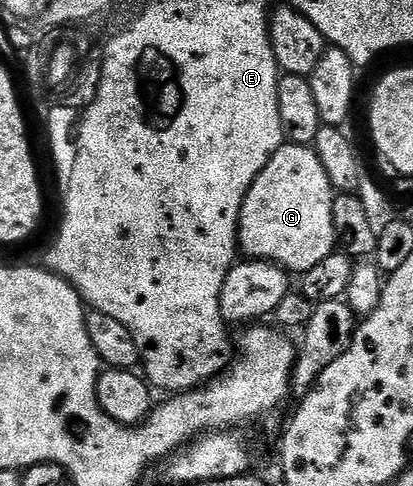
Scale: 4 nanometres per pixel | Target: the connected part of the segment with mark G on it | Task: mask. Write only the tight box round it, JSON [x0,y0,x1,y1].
[237,144,337,275]

